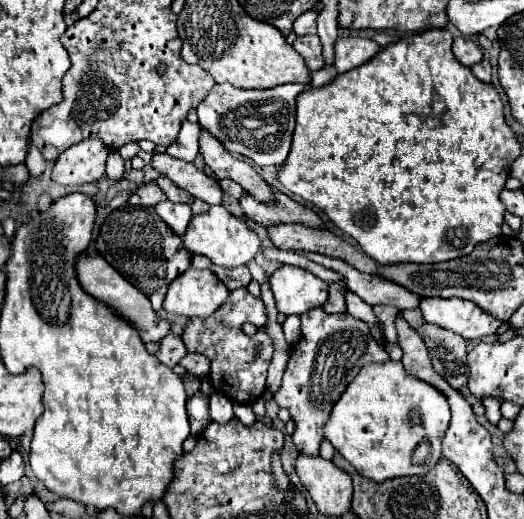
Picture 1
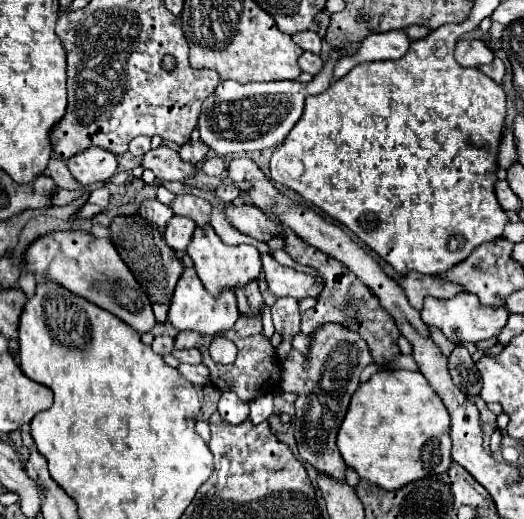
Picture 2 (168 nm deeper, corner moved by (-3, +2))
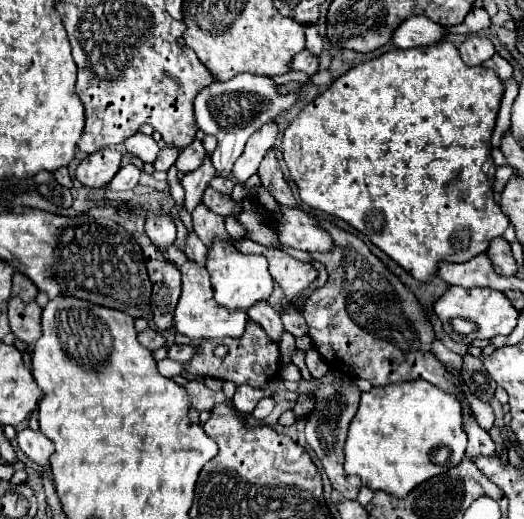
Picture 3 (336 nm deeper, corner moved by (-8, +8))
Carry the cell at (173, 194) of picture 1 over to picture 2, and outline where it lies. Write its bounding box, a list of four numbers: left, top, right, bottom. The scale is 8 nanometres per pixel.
[170,194,210,226]

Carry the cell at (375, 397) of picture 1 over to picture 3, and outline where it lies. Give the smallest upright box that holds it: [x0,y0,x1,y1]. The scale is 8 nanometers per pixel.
[345,380,467,500]

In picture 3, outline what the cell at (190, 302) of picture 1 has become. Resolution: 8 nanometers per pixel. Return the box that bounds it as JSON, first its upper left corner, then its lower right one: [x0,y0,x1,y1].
[175,262,247,338]

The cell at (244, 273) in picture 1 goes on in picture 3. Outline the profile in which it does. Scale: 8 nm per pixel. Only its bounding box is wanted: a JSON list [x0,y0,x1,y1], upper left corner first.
[247,302,285,344]

